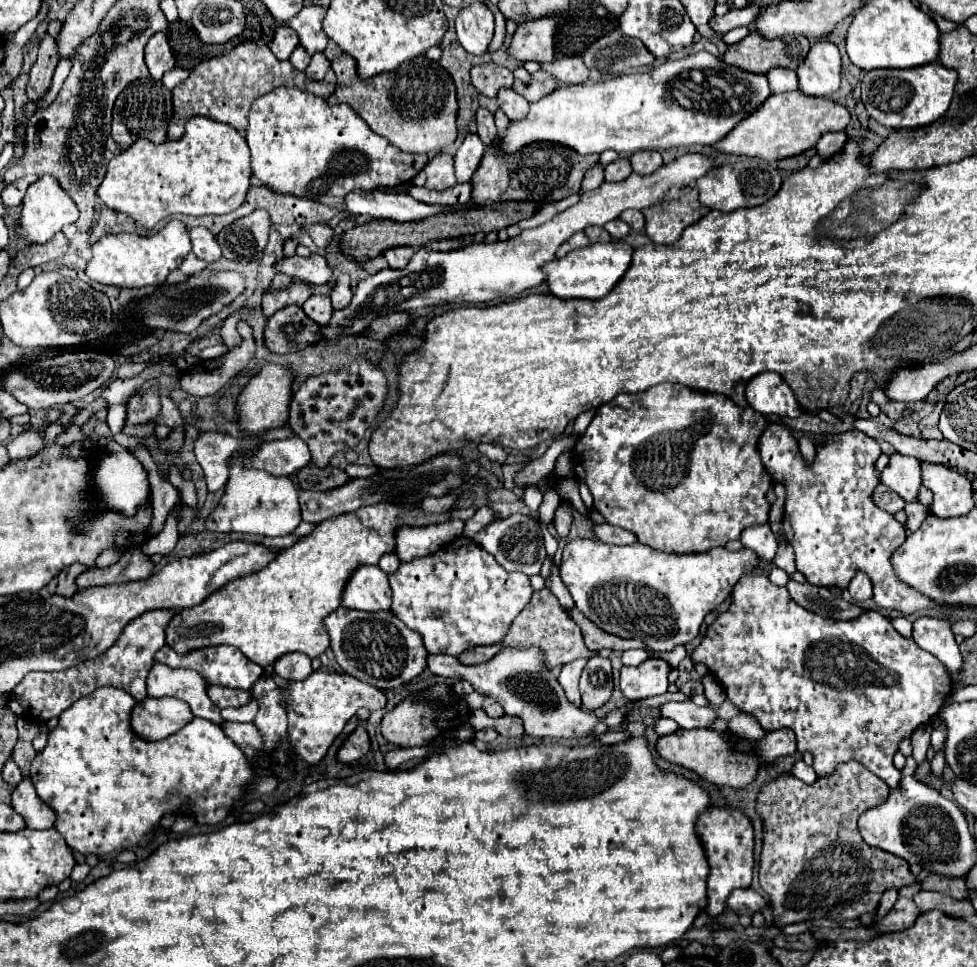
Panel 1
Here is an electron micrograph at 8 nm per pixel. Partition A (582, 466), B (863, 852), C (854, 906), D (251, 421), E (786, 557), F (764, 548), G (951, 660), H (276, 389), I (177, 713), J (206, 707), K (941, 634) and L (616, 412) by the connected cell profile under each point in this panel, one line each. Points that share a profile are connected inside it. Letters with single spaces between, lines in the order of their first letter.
A L
B C
D H
E
F
G K
I
J

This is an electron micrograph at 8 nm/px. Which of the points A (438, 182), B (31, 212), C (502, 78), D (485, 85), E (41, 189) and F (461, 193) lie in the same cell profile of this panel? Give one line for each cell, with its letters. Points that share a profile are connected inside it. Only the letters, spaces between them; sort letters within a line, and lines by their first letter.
A
B E
C D
F

